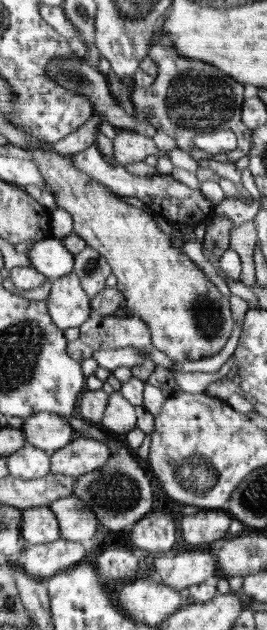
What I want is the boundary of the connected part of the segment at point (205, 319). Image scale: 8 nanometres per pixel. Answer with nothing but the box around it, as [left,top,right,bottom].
[25,141,234,362]

